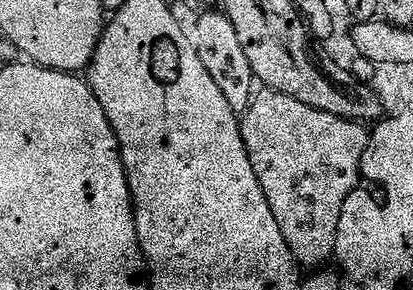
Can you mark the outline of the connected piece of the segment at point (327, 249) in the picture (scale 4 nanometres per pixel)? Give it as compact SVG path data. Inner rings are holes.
M266 87L263 90L262 94L259 92L251 100L250 108L241 118L242 137L250 152L250 158L253 159L254 168L258 171L266 198L299 266L325 266L322 264L329 257L331 260L335 256L340 215L344 211L344 203L350 198L361 178L362 160L370 146L370 133L365 124L336 117L333 113L325 113L323 109L313 109L305 101L287 93L279 93L276 89Z

